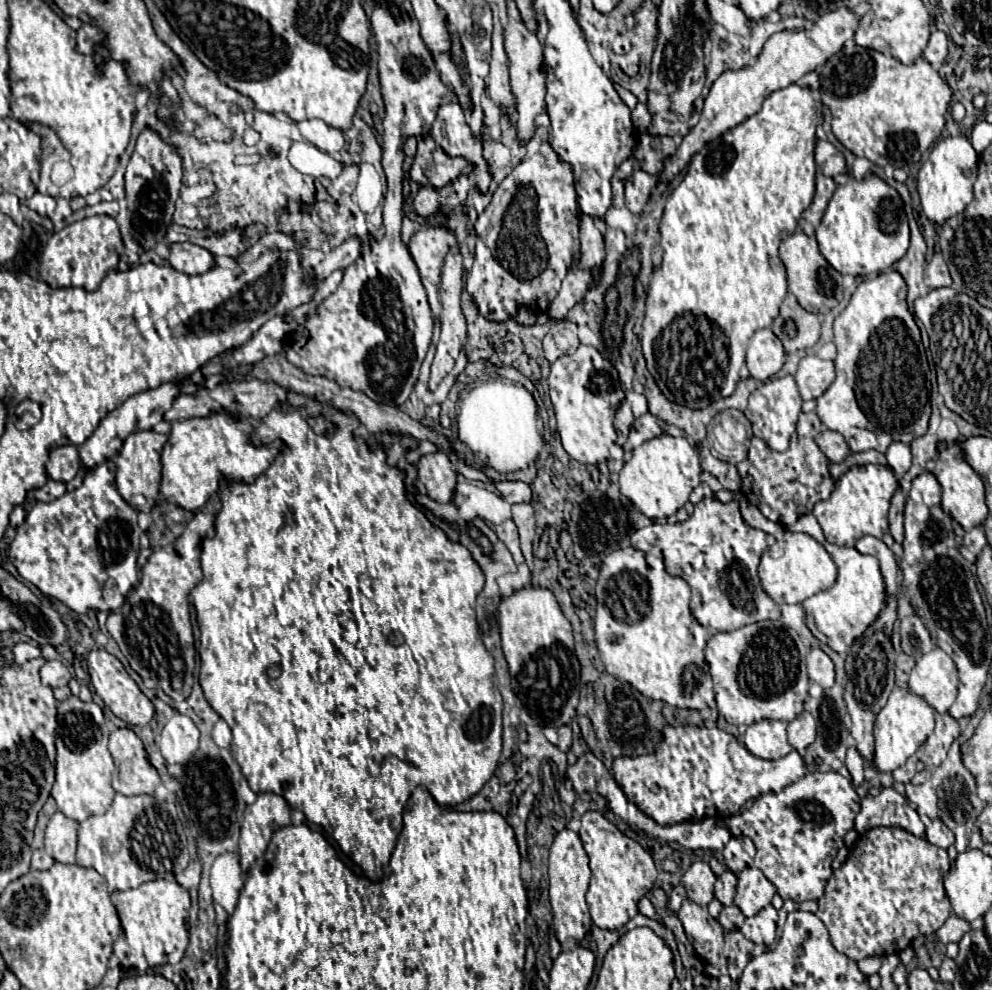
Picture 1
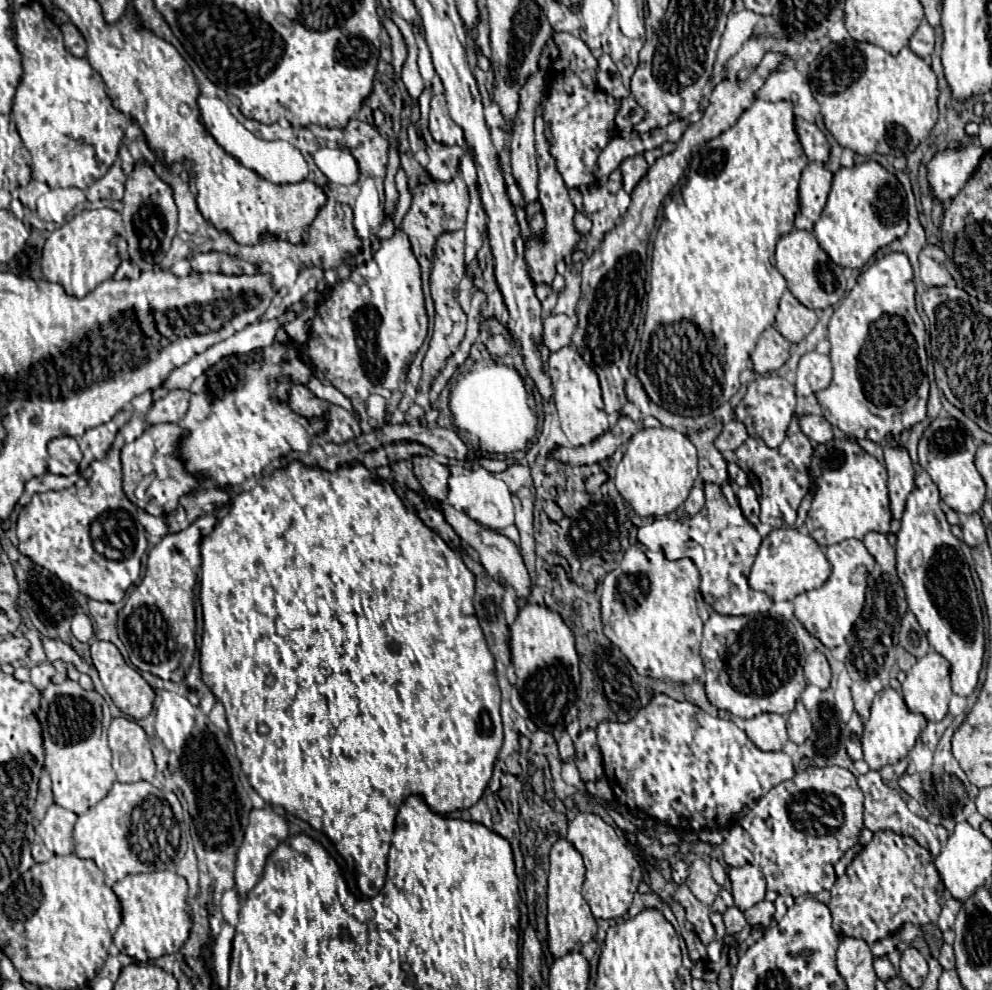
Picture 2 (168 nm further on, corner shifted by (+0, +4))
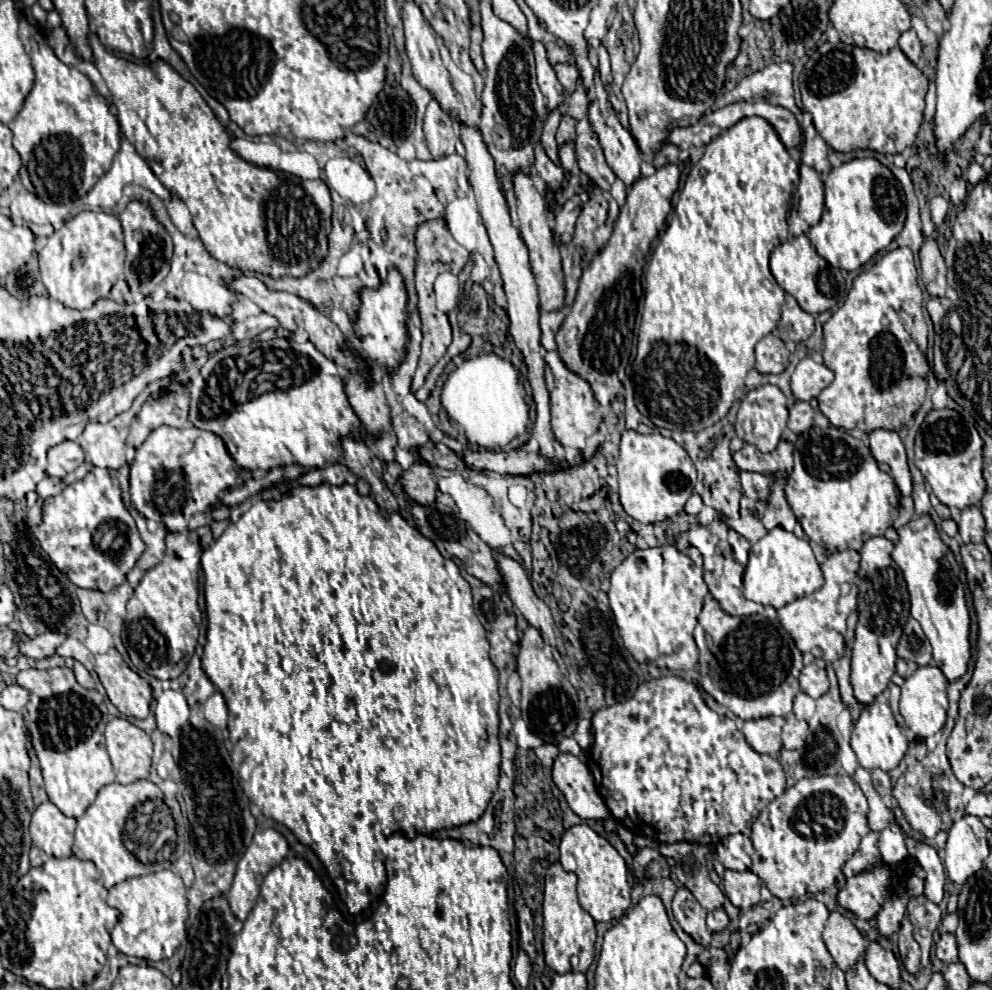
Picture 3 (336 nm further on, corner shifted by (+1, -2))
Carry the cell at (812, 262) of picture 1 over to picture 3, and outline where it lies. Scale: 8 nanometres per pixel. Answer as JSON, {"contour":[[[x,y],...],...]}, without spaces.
{"contour":[[[806,235],[792,237],[792,239],[784,241],[782,245],[778,245],[770,255],[770,271],[772,271],[774,279],[778,281],[778,285],[786,293],[790,293],[806,313],[820,315],[828,309],[836,309],[842,305],[842,301],[846,297],[844,277],[842,277],[840,269],[832,267],[826,259],[822,259],[816,253],[816,249],[812,249]]]}

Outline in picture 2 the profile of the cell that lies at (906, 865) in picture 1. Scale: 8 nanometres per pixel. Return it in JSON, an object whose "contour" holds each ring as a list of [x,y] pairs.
{"contour":[[[879,831],[831,887],[829,911],[833,915],[833,929],[873,945],[877,939],[901,929],[907,921],[913,925],[935,923],[943,905],[937,883],[939,873],[927,849],[911,837]]]}

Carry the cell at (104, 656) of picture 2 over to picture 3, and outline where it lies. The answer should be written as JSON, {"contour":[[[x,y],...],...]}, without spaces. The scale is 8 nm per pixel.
{"contour":[[[114,647],[104,655],[96,655],[94,671],[104,685],[108,699],[122,715],[136,719],[146,719],[150,715],[150,685],[126,665],[122,655]]]}

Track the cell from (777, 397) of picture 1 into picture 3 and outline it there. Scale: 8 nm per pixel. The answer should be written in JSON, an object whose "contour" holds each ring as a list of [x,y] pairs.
{"contour":[[[766,383],[758,389],[748,391],[748,395],[742,399],[734,427],[738,438],[750,445],[756,445],[762,453],[770,453],[772,449],[776,449],[776,445],[786,429],[786,423],[788,423],[786,397],[776,385]]]}

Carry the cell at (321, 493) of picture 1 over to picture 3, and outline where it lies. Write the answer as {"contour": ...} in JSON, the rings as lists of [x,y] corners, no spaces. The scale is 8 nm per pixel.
{"contour":[[[322,483],[316,487],[308,487],[308,485],[290,485],[280,499],[256,499],[242,515],[236,523],[228,525],[226,531],[212,543],[212,547],[208,547],[202,553],[202,569],[204,569],[204,597],[206,597],[206,617],[208,617],[208,633],[206,633],[206,645],[204,645],[204,655],[202,655],[202,669],[208,675],[208,679],[212,681],[212,685],[224,695],[226,705],[228,705],[228,731],[230,731],[230,741],[232,741],[232,761],[236,765],[240,765],[240,783],[244,793],[248,795],[248,799],[252,803],[256,803],[264,817],[270,817],[282,825],[286,825],[304,845],[312,847],[316,851],[316,855],[320,857],[320,861],[324,863],[330,879],[334,881],[334,885],[340,891],[342,901],[346,903],[350,913],[360,913],[362,909],[366,909],[372,901],[376,901],[378,897],[382,897],[384,889],[386,889],[386,869],[384,863],[380,861],[380,847],[376,837],[378,835],[392,835],[394,831],[402,831],[408,837],[414,837],[416,833],[432,833],[438,829],[450,829],[452,825],[464,825],[468,821],[476,821],[476,817],[480,817],[480,813],[484,813],[484,809],[488,807],[488,801],[492,799],[492,793],[496,791],[498,785],[498,771],[500,771],[500,745],[498,745],[498,673],[496,667],[492,665],[488,651],[490,645],[486,641],[486,631],[480,625],[474,607],[472,607],[472,593],[470,593],[470,585],[468,581],[460,575],[460,569],[448,561],[446,557],[440,555],[440,551],[436,549],[436,545],[426,539],[416,527],[410,527],[408,521],[400,515],[400,513],[384,513],[376,501],[370,495],[360,495],[358,489],[352,485],[352,491],[334,491],[332,485]]]}

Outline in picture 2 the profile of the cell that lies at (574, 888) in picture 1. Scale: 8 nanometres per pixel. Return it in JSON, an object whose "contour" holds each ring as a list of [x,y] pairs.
{"contour":[[[559,839],[551,847],[551,869],[549,869],[549,889],[547,889],[547,945],[553,957],[567,955],[569,951],[581,951],[585,943],[589,943],[597,933],[595,917],[581,897],[581,885],[585,879],[585,865],[579,851],[567,841]]]}

